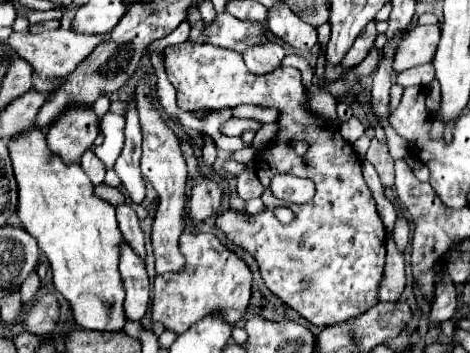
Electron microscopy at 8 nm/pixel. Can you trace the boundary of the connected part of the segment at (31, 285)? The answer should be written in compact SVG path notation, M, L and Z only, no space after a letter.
M37 267L34 269L33 273L25 279L25 283L21 285L21 299L23 299L23 305L31 303L37 295L37 291L41 289L41 279L36 272Z

